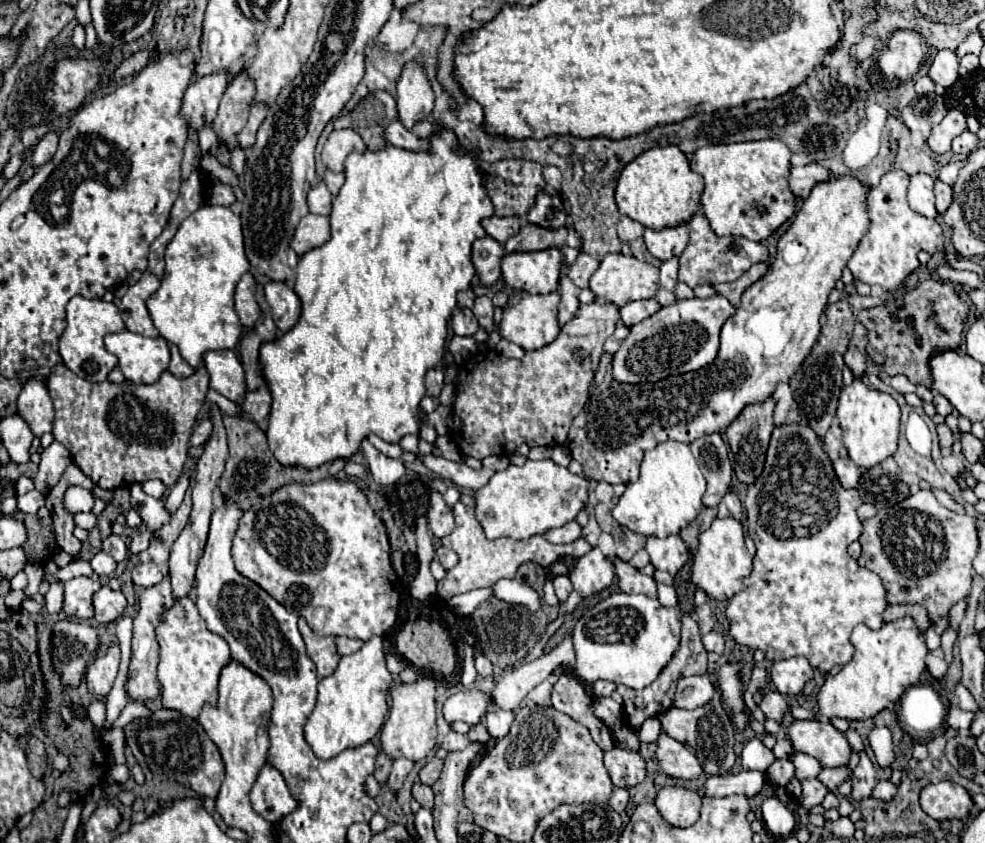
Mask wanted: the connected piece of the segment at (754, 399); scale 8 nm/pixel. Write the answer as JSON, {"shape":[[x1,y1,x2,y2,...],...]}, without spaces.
{"shape":[[852,175,830,177,812,189,794,223,778,241,778,257,774,265,758,283,754,283,754,287,750,287,750,291,742,295,736,313,724,323,720,333,718,359,710,367,694,371,694,375,662,379,662,383,656,385,640,383,630,387,612,383,606,391,594,391,590,395,580,415,574,419,568,435,570,455,584,467,584,475,588,479,606,481,610,485,626,485,636,481,646,449,668,437,682,443,692,443,698,439,698,435,722,431,738,417,746,405,762,403,774,393,780,381,788,381,794,375,820,335,820,317,826,309,830,291,842,277,842,271,848,259,854,255,858,243,868,233,868,191,868,185]]}

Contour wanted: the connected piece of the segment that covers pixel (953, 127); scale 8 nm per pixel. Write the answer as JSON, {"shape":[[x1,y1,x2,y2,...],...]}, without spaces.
{"shape":[[958,109,948,111,948,115,932,129,928,137,928,147,934,153,948,153,950,143,956,135,960,135,966,129,966,115]]}

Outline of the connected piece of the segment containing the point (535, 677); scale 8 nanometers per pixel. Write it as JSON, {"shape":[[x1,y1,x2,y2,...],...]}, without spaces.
{"shape":[[568,637,550,653,538,657,536,661,520,663,510,673,498,677,498,685,492,691,494,707,516,709,522,703,522,699,538,683,542,683,556,667,574,667,574,663,576,663,574,645,572,645,572,637]]}

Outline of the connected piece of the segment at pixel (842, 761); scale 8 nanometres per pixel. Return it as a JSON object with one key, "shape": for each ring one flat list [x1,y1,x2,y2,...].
{"shape":[[798,719,788,729,794,751,806,753,822,763,822,767,848,765,852,747,846,737,826,719]]}

